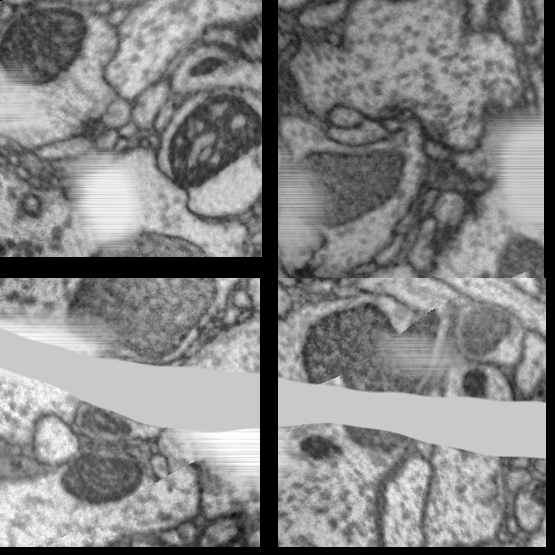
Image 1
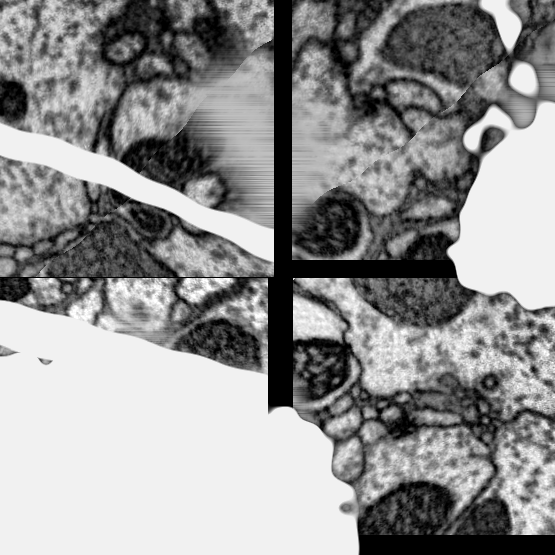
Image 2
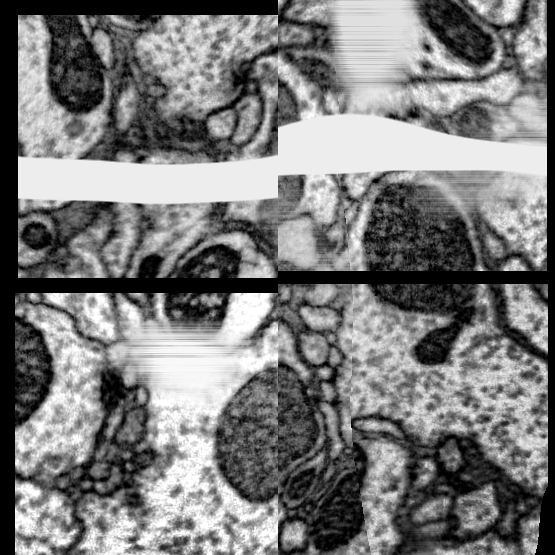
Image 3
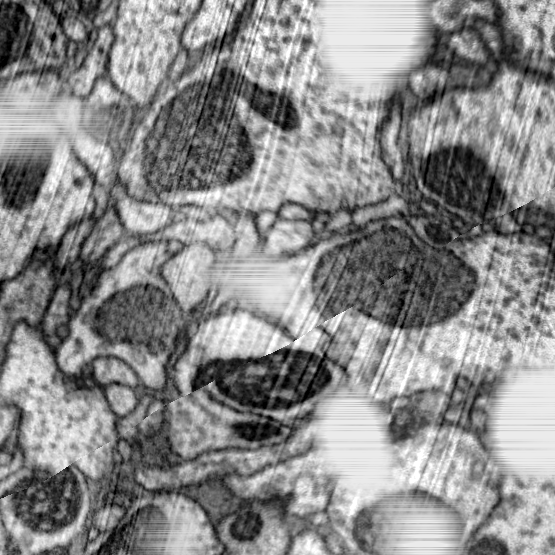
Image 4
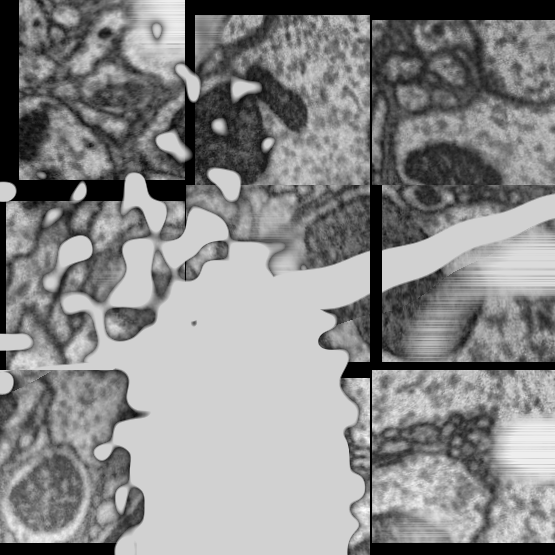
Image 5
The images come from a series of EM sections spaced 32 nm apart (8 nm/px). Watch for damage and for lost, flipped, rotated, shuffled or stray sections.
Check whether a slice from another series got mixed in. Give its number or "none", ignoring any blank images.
none

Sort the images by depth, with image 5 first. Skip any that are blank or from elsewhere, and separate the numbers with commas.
5, 4, 3, 2, 1

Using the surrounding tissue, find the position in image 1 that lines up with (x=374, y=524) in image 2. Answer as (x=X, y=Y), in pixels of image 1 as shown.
(x=65, y=38)

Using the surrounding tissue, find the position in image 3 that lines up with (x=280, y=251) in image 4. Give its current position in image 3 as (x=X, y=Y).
(x=299, y=339)

